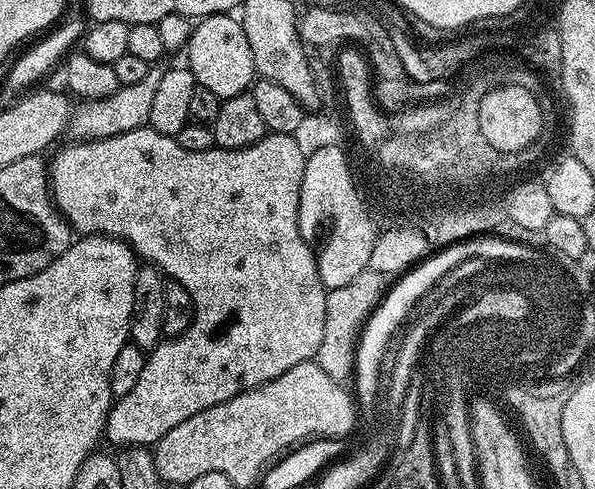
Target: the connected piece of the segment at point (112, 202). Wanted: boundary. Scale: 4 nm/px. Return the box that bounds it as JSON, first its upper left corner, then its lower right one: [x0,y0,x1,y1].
[49,125,328,449]

